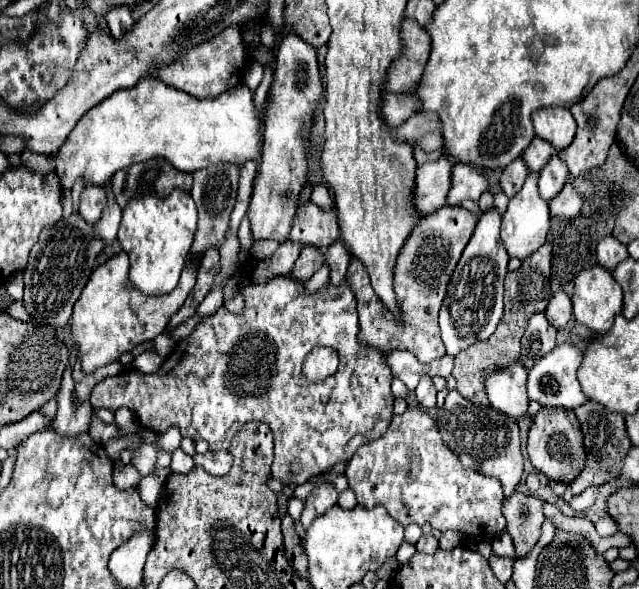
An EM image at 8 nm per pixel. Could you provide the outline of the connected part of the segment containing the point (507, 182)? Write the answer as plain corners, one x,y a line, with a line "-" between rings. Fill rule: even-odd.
522,158
514,160
512,164
508,164
508,166
502,170
502,174
500,174
502,192
504,192
508,198
512,198
512,196
522,188
528,172
530,172
530,170
528,170
528,166
526,166
526,162
524,162

